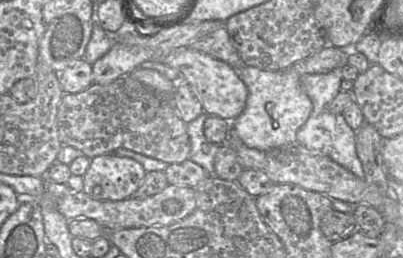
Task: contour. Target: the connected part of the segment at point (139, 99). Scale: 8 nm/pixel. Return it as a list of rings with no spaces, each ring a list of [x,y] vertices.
[[[130,74],[105,85],[92,83],[78,93],[64,93],[57,125],[61,144],[74,147],[89,159],[126,148],[171,164],[188,159],[191,150],[186,123],[174,105],[159,102],[148,87]]]

